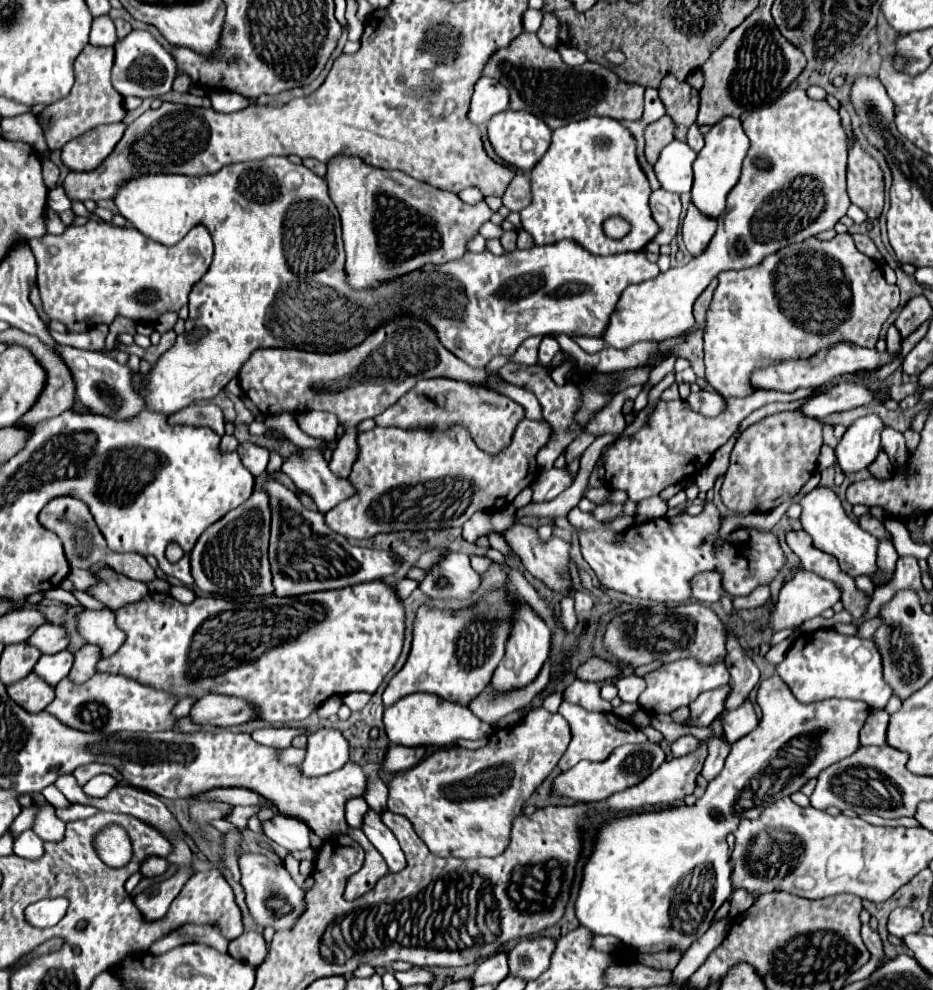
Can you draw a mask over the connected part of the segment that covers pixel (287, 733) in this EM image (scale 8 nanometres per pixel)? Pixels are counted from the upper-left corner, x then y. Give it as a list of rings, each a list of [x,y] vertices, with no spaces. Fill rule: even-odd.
[[[261,728],[255,730],[251,736],[255,742],[263,746],[273,746],[273,748],[287,748],[291,746],[291,740],[299,734],[305,734],[305,728]]]

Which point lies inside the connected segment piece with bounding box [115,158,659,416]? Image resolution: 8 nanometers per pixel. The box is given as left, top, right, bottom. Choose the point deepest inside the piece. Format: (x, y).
(276, 281)

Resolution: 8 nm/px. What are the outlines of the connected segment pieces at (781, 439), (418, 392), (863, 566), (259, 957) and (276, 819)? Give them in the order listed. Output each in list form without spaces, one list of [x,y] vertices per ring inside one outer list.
[[[781,412],[749,426],[731,452],[731,464],[721,486],[725,506],[735,514],[771,512],[785,500],[793,498],[813,476],[823,446],[821,420],[807,420],[795,412]]]
[[[433,378],[409,390],[399,402],[395,402],[391,408],[379,414],[375,422],[377,426],[397,426],[397,428],[437,426],[439,430],[445,430],[451,424],[463,424],[469,428],[471,438],[480,449],[496,455],[510,444],[508,441],[511,440],[519,420],[523,418],[525,410],[507,396],[499,396],[497,392],[477,388],[459,380]]]
[[[815,488],[811,494],[807,494],[801,500],[803,506],[803,514],[801,514],[801,524],[803,530],[813,538],[815,548],[819,548],[821,552],[837,558],[841,570],[849,576],[869,576],[873,586],[883,586],[887,582],[891,582],[893,574],[881,574],[877,568],[877,538],[871,536],[869,532],[865,532],[857,522],[853,522],[843,506],[839,496],[829,490],[829,488]]]
[[[243,932],[229,942],[229,954],[251,966],[259,966],[267,956],[267,944],[261,932]]]
[[[275,814],[271,820],[261,822],[261,828],[263,828],[263,834],[271,842],[287,848],[289,852],[307,850],[311,846],[309,828],[305,824],[301,824],[301,822],[297,822],[297,820]]]

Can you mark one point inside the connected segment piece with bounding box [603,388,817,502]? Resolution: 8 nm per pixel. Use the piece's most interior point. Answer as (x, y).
(676, 442)

